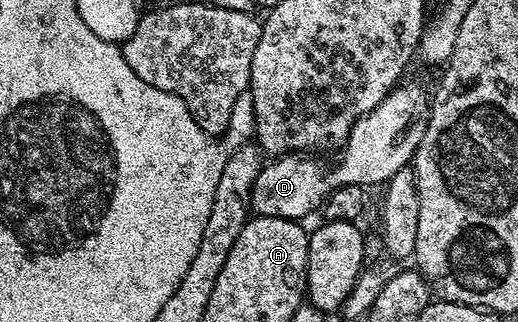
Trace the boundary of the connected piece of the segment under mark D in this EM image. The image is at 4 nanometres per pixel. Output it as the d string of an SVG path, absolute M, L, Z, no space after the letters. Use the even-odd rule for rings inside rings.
M400 83L380 105L373 107L373 111L357 119L342 146L343 154L332 169L326 169L311 155L284 155L268 160L251 188L249 205L254 216L299 221L314 209L316 212L332 189L342 185L382 186L390 177L397 175L397 171L412 164L417 147L425 135L428 112L428 90L426 93L419 85Z

